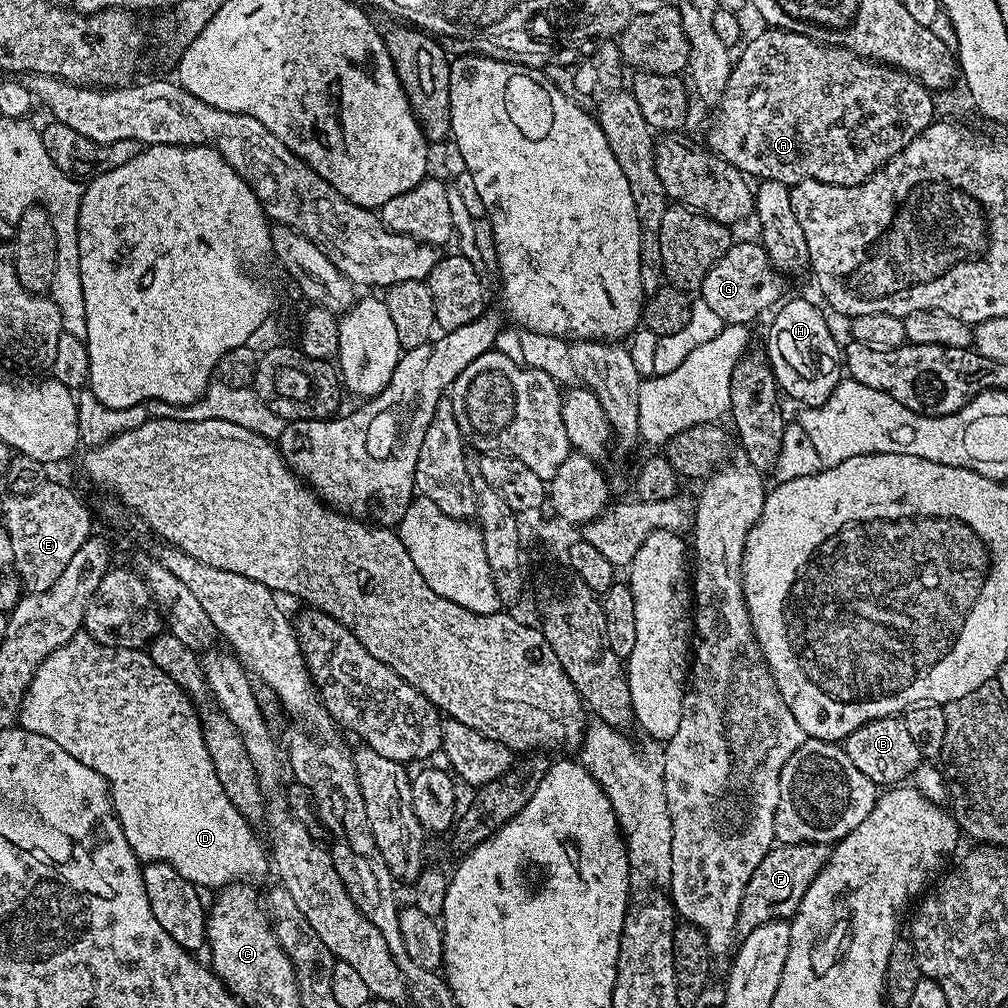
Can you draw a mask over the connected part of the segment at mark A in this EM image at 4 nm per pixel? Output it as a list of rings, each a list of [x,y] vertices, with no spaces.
[[[765,27],[763,29],[764,32],[760,32],[756,37],[753,38],[752,41],[749,42],[748,45],[745,43],[743,45],[744,53],[741,56],[737,55],[735,57],[732,73],[730,74],[730,78],[726,82],[726,90],[722,94],[722,98],[720,99],[720,103],[718,107],[715,109],[716,117],[712,120],[712,129],[708,132],[708,141],[706,141],[707,147],[711,149],[713,153],[717,156],[721,156],[722,159],[725,160],[728,164],[733,164],[734,167],[743,172],[745,176],[749,178],[755,178],[757,181],[761,180],[777,180],[778,182],[782,182],[783,184],[787,184],[789,186],[797,184],[798,182],[802,182],[803,180],[817,180],[818,182],[826,182],[827,184],[837,184],[838,186],[858,186],[862,182],[866,182],[873,176],[876,171],[880,168],[884,167],[885,164],[890,163],[897,156],[899,152],[902,150],[906,150],[906,146],[910,146],[910,142],[914,142],[914,138],[918,134],[922,134],[925,132],[928,127],[934,122],[934,117],[937,115],[936,109],[936,101],[934,99],[933,93],[930,91],[928,87],[921,80],[915,80],[908,72],[903,72],[901,68],[891,68],[888,64],[881,64],[874,60],[868,60],[865,56],[859,56],[858,54],[854,54],[850,50],[846,50],[845,48],[840,48],[836,44],[824,44],[821,40],[815,40],[814,38],[810,38],[809,36],[803,36],[802,34],[798,34],[797,32],[787,32],[786,30],[782,30],[781,28],[770,28]]]

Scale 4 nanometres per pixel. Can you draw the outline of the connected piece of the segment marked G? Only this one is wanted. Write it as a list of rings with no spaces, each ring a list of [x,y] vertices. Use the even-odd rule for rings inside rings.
[[[737,239],[731,244],[726,254],[710,266],[698,289],[699,299],[706,301],[725,324],[751,325],[751,320],[758,319],[772,303],[775,305],[785,295],[785,277],[774,267],[763,244],[752,240]]]

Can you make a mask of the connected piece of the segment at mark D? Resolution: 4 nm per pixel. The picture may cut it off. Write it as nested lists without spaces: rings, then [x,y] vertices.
[[[86,631],[77,632],[74,638],[70,638],[70,642],[66,642],[66,646],[54,650],[54,654],[50,654],[44,659],[42,666],[38,666],[28,687],[28,693],[24,695],[18,724],[27,732],[50,738],[50,742],[58,742],[58,746],[62,746],[62,750],[66,750],[66,754],[74,754],[74,758],[78,758],[78,762],[82,762],[82,766],[90,766],[90,770],[94,770],[108,781],[112,808],[116,812],[116,817],[120,819],[120,825],[126,834],[126,842],[130,842],[134,854],[140,861],[174,866],[174,870],[178,870],[178,874],[182,874],[182,878],[186,878],[191,884],[195,884],[201,889],[212,888],[211,890],[219,890],[226,884],[252,882],[255,881],[255,876],[269,871],[270,860],[266,855],[265,845],[262,840],[262,845],[260,845],[259,838],[252,833],[253,825],[242,814],[238,814],[238,810],[232,805],[230,798],[226,798],[226,790],[222,790],[222,782],[218,782],[214,762],[210,762],[210,750],[206,750],[204,727],[200,724],[200,712],[193,704],[191,696],[187,696],[180,689],[178,682],[174,682],[174,678],[170,678],[170,674],[162,674],[162,670],[158,670],[158,666],[154,666],[147,651],[140,648],[111,648],[90,638],[90,634]]]

